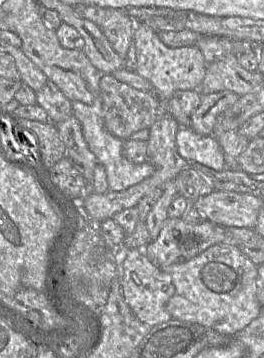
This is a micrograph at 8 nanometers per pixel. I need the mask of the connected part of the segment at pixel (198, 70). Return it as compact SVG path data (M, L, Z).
M142 21L135 22L133 39L136 46L135 71L147 79L154 88L154 95L168 101L179 90L199 90L206 74L206 61L196 46L172 48L158 37L158 32Z

